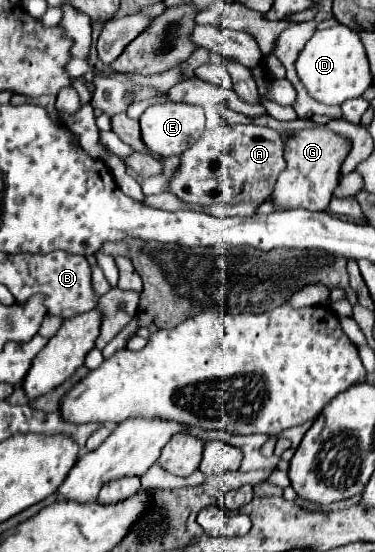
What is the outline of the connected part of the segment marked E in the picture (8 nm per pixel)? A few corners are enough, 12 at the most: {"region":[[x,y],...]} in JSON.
{"region":[[151,105],[141,115],[147,149],[181,155],[205,131],[203,107]]}

